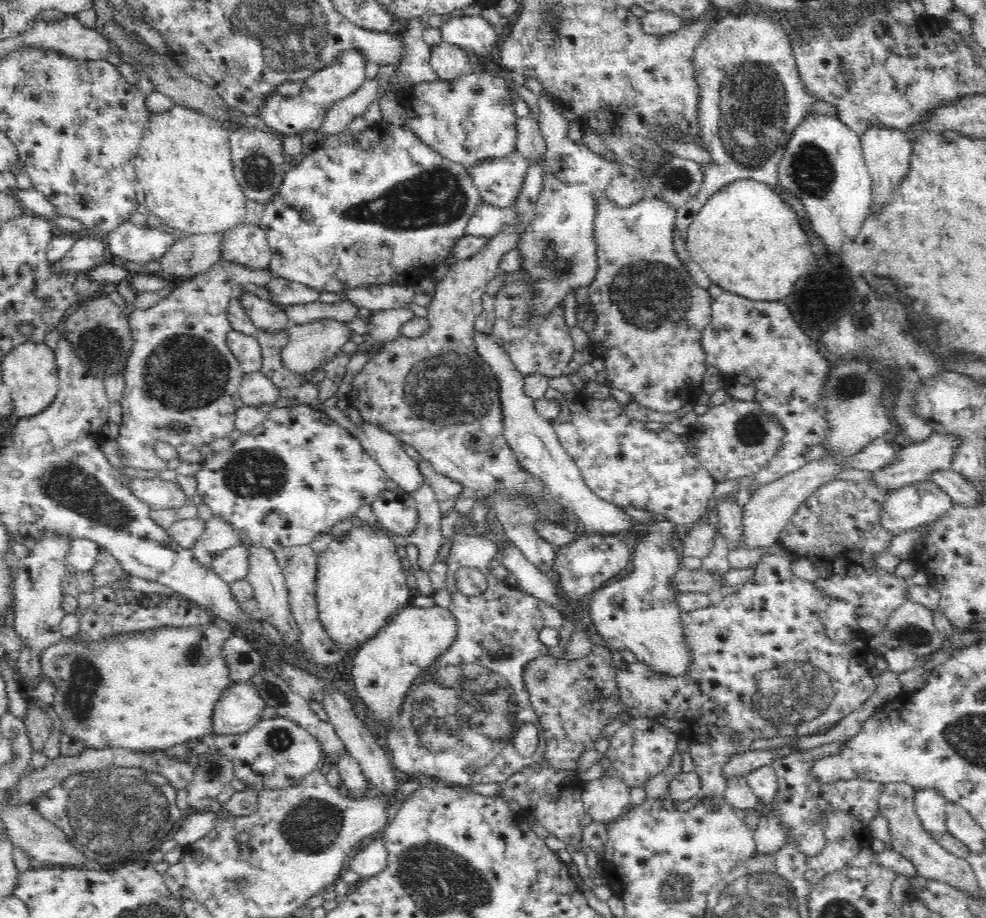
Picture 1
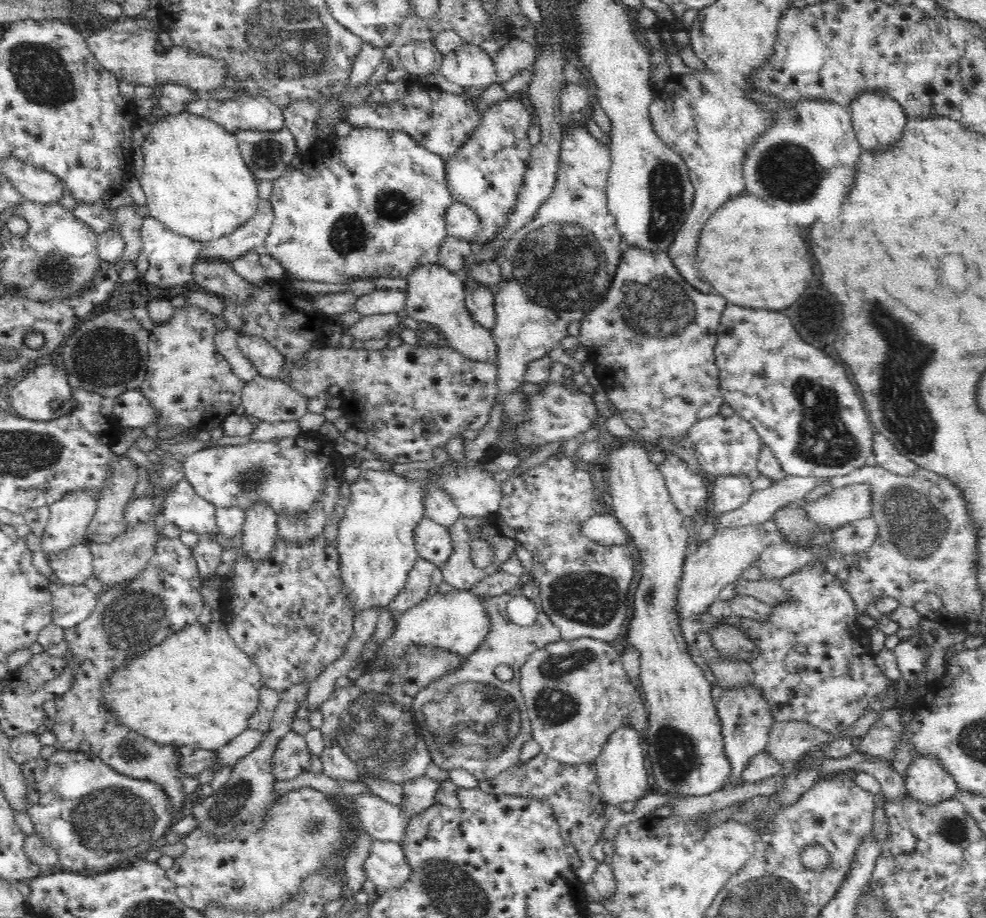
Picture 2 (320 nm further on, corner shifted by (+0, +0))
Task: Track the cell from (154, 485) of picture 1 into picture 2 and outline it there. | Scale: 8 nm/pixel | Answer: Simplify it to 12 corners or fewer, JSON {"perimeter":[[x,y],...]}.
{"perimeter":[[185,477],[170,482],[166,522],[199,538],[218,534],[214,506]]}

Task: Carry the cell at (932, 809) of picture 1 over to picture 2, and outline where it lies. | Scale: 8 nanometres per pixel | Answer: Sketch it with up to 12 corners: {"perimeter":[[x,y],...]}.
{"perimeter":[[935,758],[908,766],[907,796],[934,806],[958,785]]}

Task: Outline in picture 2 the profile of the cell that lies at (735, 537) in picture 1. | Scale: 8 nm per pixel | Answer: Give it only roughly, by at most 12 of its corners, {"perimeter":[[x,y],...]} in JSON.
{"perimeter":[[718,476],[710,511],[740,508],[753,491],[747,476]]}

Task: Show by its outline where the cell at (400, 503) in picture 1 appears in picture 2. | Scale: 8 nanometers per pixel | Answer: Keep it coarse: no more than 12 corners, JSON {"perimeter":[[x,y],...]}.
{"perimeter":[[424,516],[413,530],[420,558],[443,565],[453,551],[446,525]]}

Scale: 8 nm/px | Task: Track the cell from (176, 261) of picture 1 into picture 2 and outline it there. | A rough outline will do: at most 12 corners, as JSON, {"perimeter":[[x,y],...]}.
{"perimeter":[[268,200],[231,234],[201,247],[201,260],[231,263],[262,250],[274,218]]}

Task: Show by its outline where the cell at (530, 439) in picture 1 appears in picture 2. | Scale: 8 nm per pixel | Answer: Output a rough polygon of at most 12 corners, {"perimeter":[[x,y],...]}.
{"perimeter":[[438,264],[406,279],[406,316],[442,342],[497,362],[490,329],[466,308],[464,274]]}

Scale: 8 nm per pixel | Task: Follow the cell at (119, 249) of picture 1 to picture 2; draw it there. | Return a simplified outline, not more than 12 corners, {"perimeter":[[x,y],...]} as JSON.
{"perimeter":[[143,219],[142,275],[163,288],[187,286],[202,247]]}

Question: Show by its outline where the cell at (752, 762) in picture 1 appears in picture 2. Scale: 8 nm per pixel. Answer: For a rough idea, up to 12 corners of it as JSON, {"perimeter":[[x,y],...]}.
{"perimeter":[[802,722],[774,723],[765,752],[793,763],[833,735]]}

